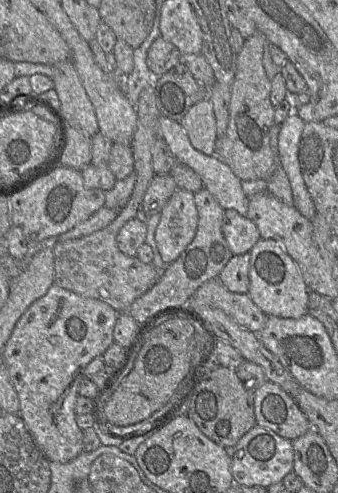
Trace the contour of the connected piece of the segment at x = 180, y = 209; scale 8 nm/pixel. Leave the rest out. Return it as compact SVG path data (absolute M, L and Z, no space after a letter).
M177 188L160 212L155 242L165 265L175 261L195 237L198 212L194 196Z

